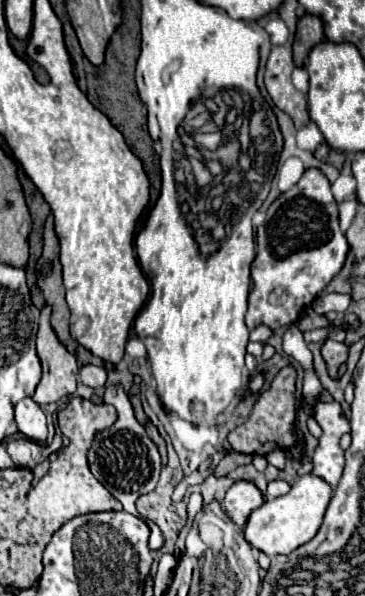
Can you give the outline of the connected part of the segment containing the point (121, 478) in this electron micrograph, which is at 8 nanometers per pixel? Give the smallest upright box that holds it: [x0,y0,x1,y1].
[88,390,164,550]

